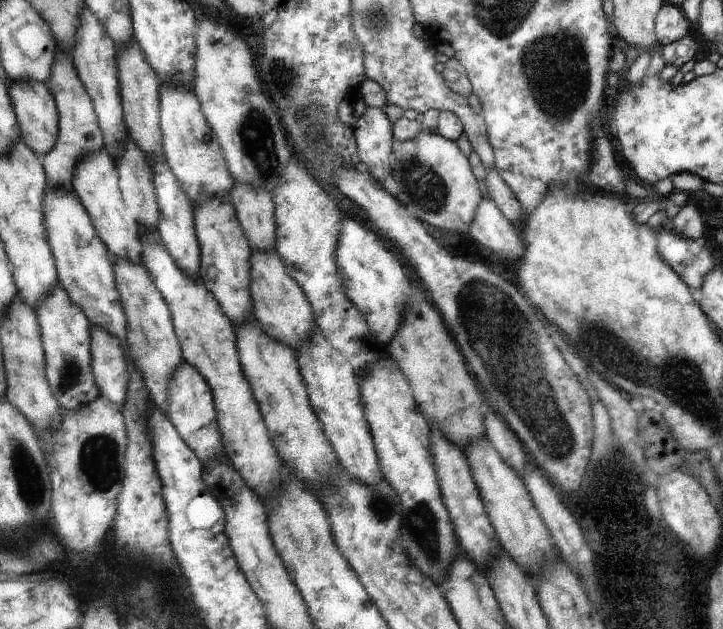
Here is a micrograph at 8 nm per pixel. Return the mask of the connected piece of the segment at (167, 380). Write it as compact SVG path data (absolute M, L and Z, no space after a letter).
M116 257L114 259L114 274L117 288L121 296L126 318L128 318L129 339L128 352L134 360L134 365L145 378L145 384L150 390L154 404L151 406L160 410L166 418L170 412L171 389L177 368L183 363L184 354L173 328L173 317L169 311L168 302L161 295L160 289L153 280L152 274L141 262L132 259Z

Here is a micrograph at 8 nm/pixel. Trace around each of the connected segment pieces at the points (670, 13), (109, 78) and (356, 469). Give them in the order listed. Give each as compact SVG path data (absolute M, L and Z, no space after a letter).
M667 3L661 9L656 18L656 36L667 46L687 36L689 23L680 7Z
M85 8L85 18L82 20L82 26L79 30L79 38L77 40L77 46L73 50L72 55L74 62L77 64L78 76L81 77L81 81L85 84L85 88L88 90L89 95L93 99L93 103L96 105L98 120L101 123L102 132L106 137L106 150L109 152L109 148L114 148L116 142L122 140L124 136L124 121L122 120L122 106L120 106L120 90L118 90L118 74L116 74L116 61L114 50L113 37L109 35L109 30L98 20L98 17L88 8Z
M318 328L312 340L298 350L298 360L307 384L310 383L310 400L317 416L324 425L337 460L342 460L342 468L346 469L356 480L366 484L376 484L384 479L379 456L368 424L365 410L360 406L358 382L347 358L330 344L324 333Z

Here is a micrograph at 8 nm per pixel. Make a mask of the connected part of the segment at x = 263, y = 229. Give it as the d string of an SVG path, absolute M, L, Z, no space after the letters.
M236 183L228 194L250 246L256 251L274 250L277 246L277 206L273 194L242 183Z

